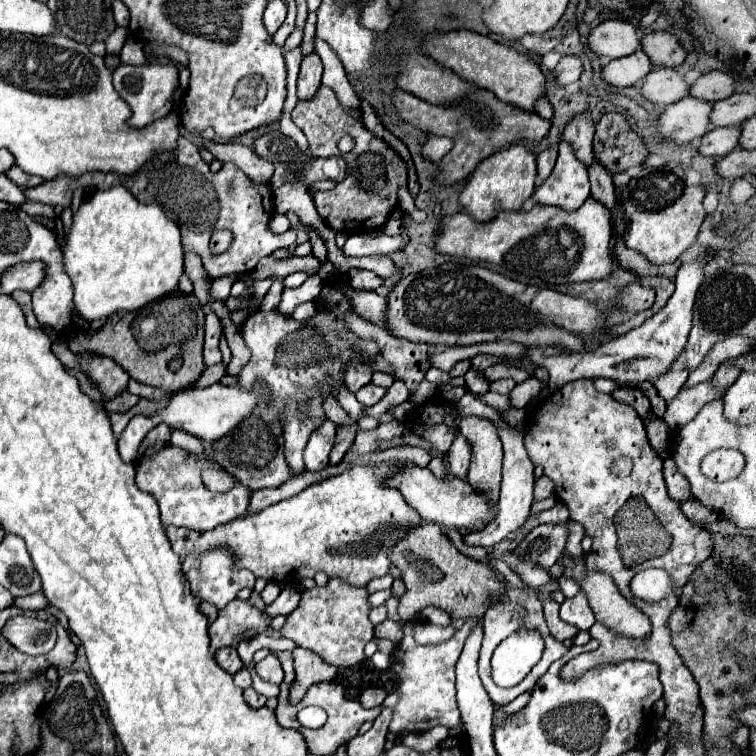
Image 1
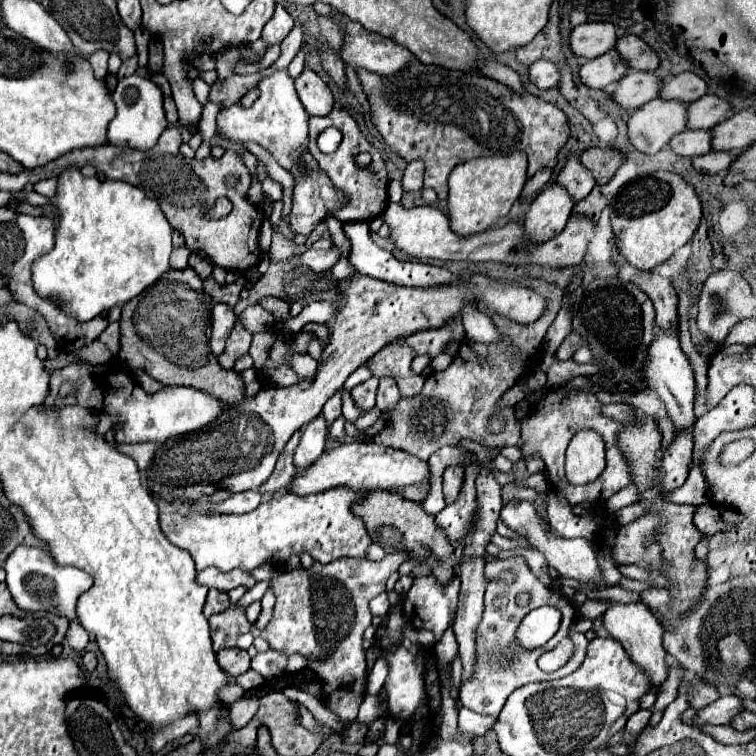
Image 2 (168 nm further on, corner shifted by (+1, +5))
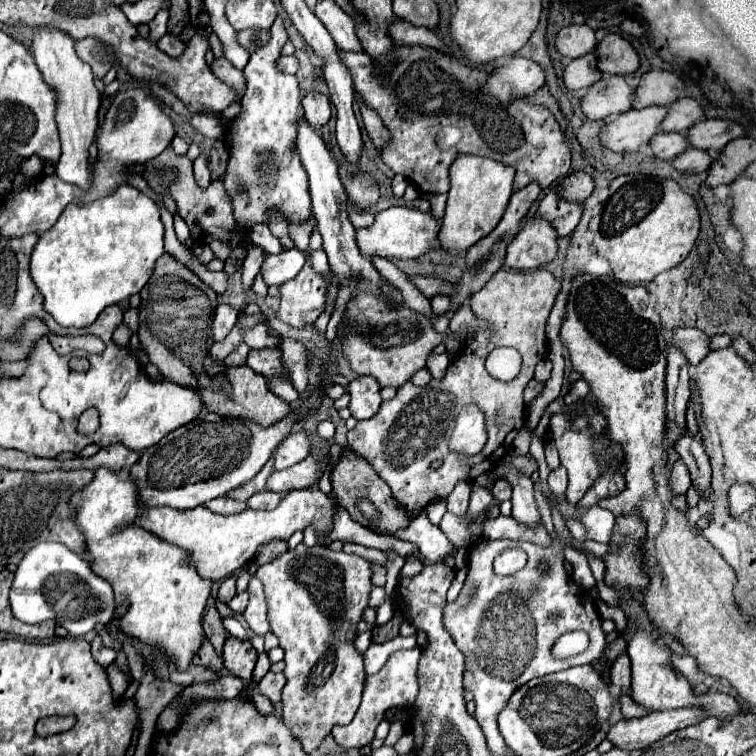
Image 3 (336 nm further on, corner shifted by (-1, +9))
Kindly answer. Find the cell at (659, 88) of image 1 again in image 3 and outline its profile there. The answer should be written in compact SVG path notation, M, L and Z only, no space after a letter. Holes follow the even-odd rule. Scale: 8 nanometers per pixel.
M604 75L582 97L582 111L588 119L606 119L632 109L634 83L624 75Z

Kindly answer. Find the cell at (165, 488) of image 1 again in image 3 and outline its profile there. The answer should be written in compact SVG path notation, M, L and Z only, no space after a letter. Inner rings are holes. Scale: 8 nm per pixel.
M262 491L262 493L254 493L246 503L250 509L274 509L280 499L282 499L282 493Z

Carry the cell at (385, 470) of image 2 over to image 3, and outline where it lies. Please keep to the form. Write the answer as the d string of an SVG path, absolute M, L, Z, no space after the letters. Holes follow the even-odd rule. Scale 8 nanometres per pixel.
M306 457L302 463L296 463L294 467L274 471L268 481L270 491L292 491L292 489L308 489L318 483L322 475L322 463L316 457Z

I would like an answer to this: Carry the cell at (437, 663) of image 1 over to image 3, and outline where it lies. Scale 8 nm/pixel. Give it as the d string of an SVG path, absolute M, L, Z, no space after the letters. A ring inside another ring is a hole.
M416 647L414 649L402 649L388 657L386 665L376 673L366 677L366 687L362 693L362 703L354 715L354 719L344 727L334 727L332 735L338 745L352 749L352 747L364 747L372 742L375 731L380 722L385 718L385 713L392 707L412 707L418 695L418 677L416 677Z

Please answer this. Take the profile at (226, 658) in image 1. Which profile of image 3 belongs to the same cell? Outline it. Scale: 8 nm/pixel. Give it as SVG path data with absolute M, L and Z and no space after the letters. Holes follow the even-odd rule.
M228 637L228 641L224 643L224 653L222 653L224 667L232 675L236 675L236 677L240 677L244 681L250 681L252 679L256 657L258 655L252 649L250 641L240 641L240 639Z

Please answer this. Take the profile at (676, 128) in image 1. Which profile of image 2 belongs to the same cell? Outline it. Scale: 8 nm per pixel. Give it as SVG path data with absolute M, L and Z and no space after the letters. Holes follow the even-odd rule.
M652 99L636 109L628 119L630 143L646 155L664 149L672 135L686 131L686 103Z

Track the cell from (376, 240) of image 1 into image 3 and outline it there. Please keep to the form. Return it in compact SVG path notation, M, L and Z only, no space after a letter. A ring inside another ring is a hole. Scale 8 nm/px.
M288 249L282 251L280 255L268 255L260 273L266 281L266 285L282 285L290 281L298 271L304 267L306 257L298 249Z

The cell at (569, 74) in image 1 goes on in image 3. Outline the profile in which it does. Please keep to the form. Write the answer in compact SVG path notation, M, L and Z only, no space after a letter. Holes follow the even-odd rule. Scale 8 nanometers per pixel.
M514 57L512 61L492 71L488 83L484 85L484 91L492 93L502 103L506 103L510 97L530 95L544 85L546 75L538 63L524 57Z

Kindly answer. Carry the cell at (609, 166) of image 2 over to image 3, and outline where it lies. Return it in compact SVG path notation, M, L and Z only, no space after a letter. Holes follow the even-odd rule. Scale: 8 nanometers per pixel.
M574 171L570 177L560 181L562 185L562 197L570 199L570 201L584 201L592 191L594 191L594 179L590 177L590 173L584 171Z

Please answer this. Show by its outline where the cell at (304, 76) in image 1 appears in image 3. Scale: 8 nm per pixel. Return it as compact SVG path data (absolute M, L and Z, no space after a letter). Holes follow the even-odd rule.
M308 91L302 97L302 107L304 107L304 119L312 125L312 127L320 127L322 123L328 123L330 115L332 115L332 107L326 95L322 95L320 91Z

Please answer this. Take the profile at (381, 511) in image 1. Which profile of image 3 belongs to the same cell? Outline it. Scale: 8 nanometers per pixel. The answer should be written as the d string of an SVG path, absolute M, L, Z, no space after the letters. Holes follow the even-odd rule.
M312 487L312 489L286 493L278 503L278 507L274 507L272 511L244 509L242 513L236 513L236 515L216 515L204 505L196 509L186 509L186 511L170 509L170 507L162 507L162 509L154 507L154 509L146 509L136 523L152 531L160 539L190 551L200 577L218 581L236 573L244 563L248 563L258 553L258 547L272 543L274 539L288 541L296 531L304 531L306 527L314 527L318 537L330 535L334 527L336 511L338 511L336 497L322 493L318 487Z

